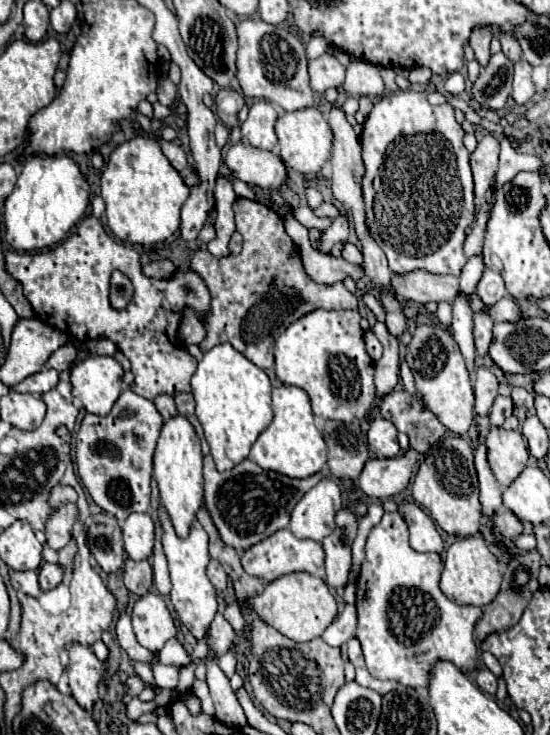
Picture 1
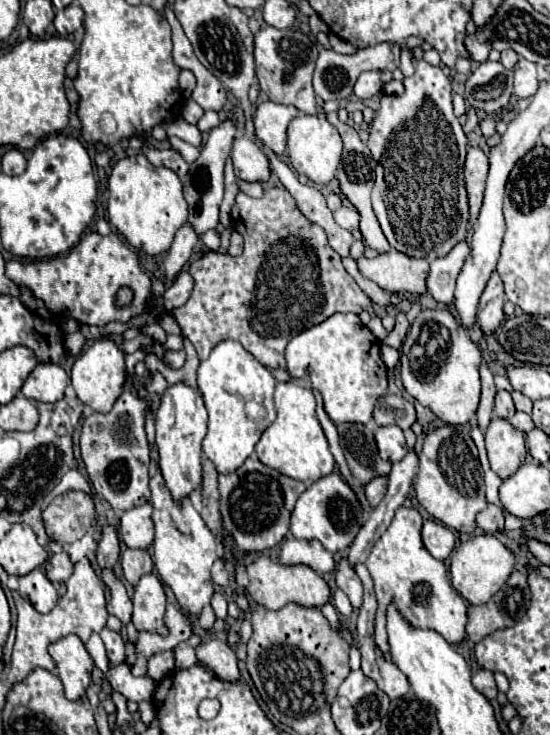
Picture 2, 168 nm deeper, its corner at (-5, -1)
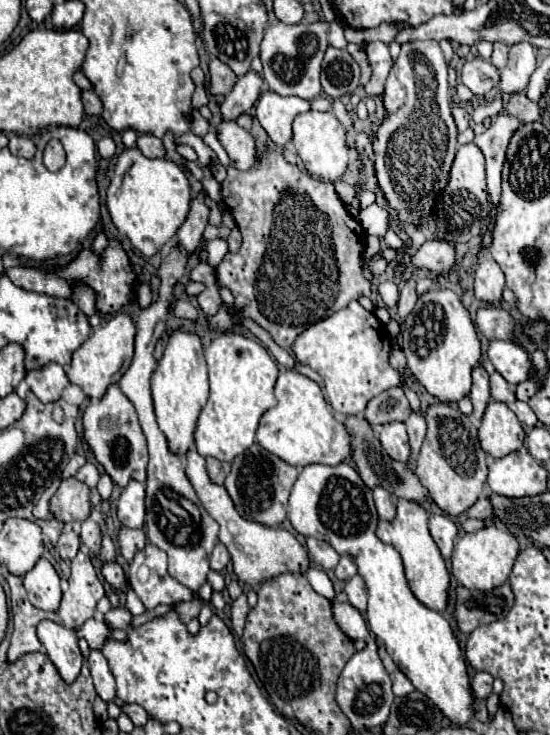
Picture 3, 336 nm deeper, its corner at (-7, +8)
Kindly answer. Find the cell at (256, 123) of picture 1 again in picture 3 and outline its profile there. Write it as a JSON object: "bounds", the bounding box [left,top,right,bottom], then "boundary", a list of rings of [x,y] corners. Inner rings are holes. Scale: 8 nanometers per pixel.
{"bounds":[256,90,310,146],"boundary":[[[272,90],[264,92],[256,102],[256,118],[276,146],[292,140],[292,120],[300,112],[308,112],[310,104],[298,96],[280,96]]]}

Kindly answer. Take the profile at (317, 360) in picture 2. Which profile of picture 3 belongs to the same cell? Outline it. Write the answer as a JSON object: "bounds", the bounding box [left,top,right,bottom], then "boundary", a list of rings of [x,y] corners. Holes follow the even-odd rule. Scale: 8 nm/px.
{"bounds":[292,300,400,416],"boundary":[[[356,300],[344,310],[306,328],[292,346],[296,360],[320,374],[334,412],[350,416],[362,414],[374,396],[400,384],[398,372],[388,364],[390,348],[392,344],[386,326],[374,312],[364,310]]]}

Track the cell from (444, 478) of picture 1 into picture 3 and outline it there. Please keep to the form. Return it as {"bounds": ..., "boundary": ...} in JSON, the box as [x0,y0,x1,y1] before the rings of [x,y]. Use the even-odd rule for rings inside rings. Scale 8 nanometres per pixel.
{"bounds":[416,402,488,516],"boundary":[[[446,402],[430,404],[426,420],[428,432],[416,460],[416,476],[428,488],[430,498],[446,514],[460,516],[480,498],[488,476],[486,452],[478,442],[478,428],[458,410],[458,406]]]}

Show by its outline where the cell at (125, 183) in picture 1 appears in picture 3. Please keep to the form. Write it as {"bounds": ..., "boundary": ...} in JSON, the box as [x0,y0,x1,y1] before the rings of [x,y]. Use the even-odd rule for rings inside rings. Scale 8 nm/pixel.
{"bounds":[108,154,192,256],"boundary":[[[138,154],[136,162],[122,178],[122,186],[116,192],[116,204],[110,204],[108,210],[118,232],[126,236],[144,256],[152,256],[174,238],[186,220],[192,198],[190,192],[190,182],[180,166],[166,158],[146,158]]]}

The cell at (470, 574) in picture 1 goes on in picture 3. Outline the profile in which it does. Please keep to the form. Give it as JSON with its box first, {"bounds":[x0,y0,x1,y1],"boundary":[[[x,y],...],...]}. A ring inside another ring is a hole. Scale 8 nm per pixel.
{"bounds":[452,524,520,590],"boundary":[[[488,524],[478,532],[462,534],[456,540],[452,552],[452,574],[468,590],[492,590],[508,580],[518,552],[520,552],[520,544],[510,532],[500,530],[494,524]]]}

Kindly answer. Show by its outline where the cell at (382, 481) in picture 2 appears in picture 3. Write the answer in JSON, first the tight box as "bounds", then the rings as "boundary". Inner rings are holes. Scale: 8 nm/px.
{"bounds":[374,488,398,522],"boundary":[[[374,488],[374,502],[376,502],[380,520],[392,522],[396,518],[396,502],[398,502],[396,496],[392,496],[390,492],[384,492],[382,488]]]}

